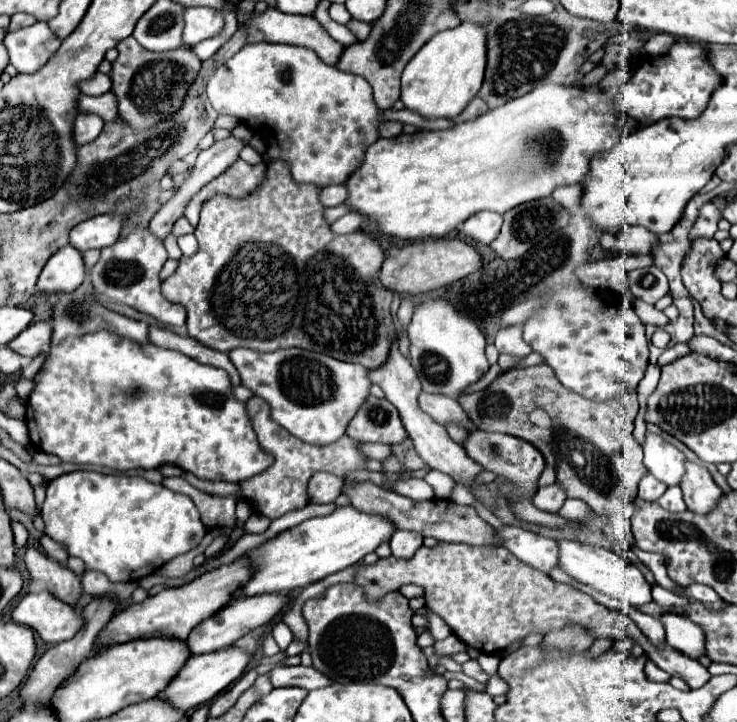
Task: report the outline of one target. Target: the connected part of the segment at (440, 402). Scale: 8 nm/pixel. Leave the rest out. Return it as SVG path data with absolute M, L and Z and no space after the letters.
M424 391L418 395L418 405L422 407L424 413L428 413L436 423L448 425L448 423L458 423L466 427L468 431L474 431L474 423L470 423L468 415L464 409L458 405L456 399L446 397L446 395L426 395Z

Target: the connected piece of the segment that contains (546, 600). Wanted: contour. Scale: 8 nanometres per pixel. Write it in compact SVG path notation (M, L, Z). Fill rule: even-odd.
M438 543L436 547L422 545L408 561L386 557L376 565L358 563L356 583L364 587L370 599L378 599L407 584L420 585L426 593L426 607L440 615L462 643L482 653L504 651L514 641L522 641L532 633L546 635L566 625L582 625L594 635L594 639L632 639L642 647L650 661L654 661L662 671L682 677L692 689L702 687L710 679L708 669L696 659L690 659L668 643L650 643L628 615L606 609L566 583L552 581L548 575L518 561L504 547L472 547L454 543Z

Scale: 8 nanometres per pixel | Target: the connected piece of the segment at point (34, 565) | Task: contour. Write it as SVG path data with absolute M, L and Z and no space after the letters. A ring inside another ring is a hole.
M34 547L26 549L24 561L26 561L26 567L28 567L32 579L42 581L54 597L58 597L60 601L64 601L72 607L78 603L78 599L82 595L80 577L76 577L68 567L46 557L44 553L40 553Z

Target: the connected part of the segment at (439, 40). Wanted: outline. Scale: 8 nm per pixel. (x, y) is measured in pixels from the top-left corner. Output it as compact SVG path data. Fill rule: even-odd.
M464 21L454 29L448 29L448 31L434 35L410 59L410 63L406 65L406 69L402 73L402 97L400 99L404 101L406 109L418 111L426 119L430 119L430 117L444 117L444 119L456 117L470 103L470 99L474 99L476 93L480 91L482 79L484 79L484 69L486 69L486 29L478 23Z

